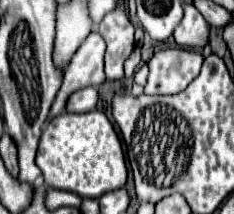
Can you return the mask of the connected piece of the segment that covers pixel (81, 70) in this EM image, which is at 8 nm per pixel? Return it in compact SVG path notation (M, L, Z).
M96 29L86 37L82 47L74 53L74 57L64 73L64 81L62 81L62 87L56 95L54 109L50 111L50 117L64 111L66 97L70 93L74 93L74 89L104 83L104 79L106 79L104 77L104 51L106 51L106 43Z

